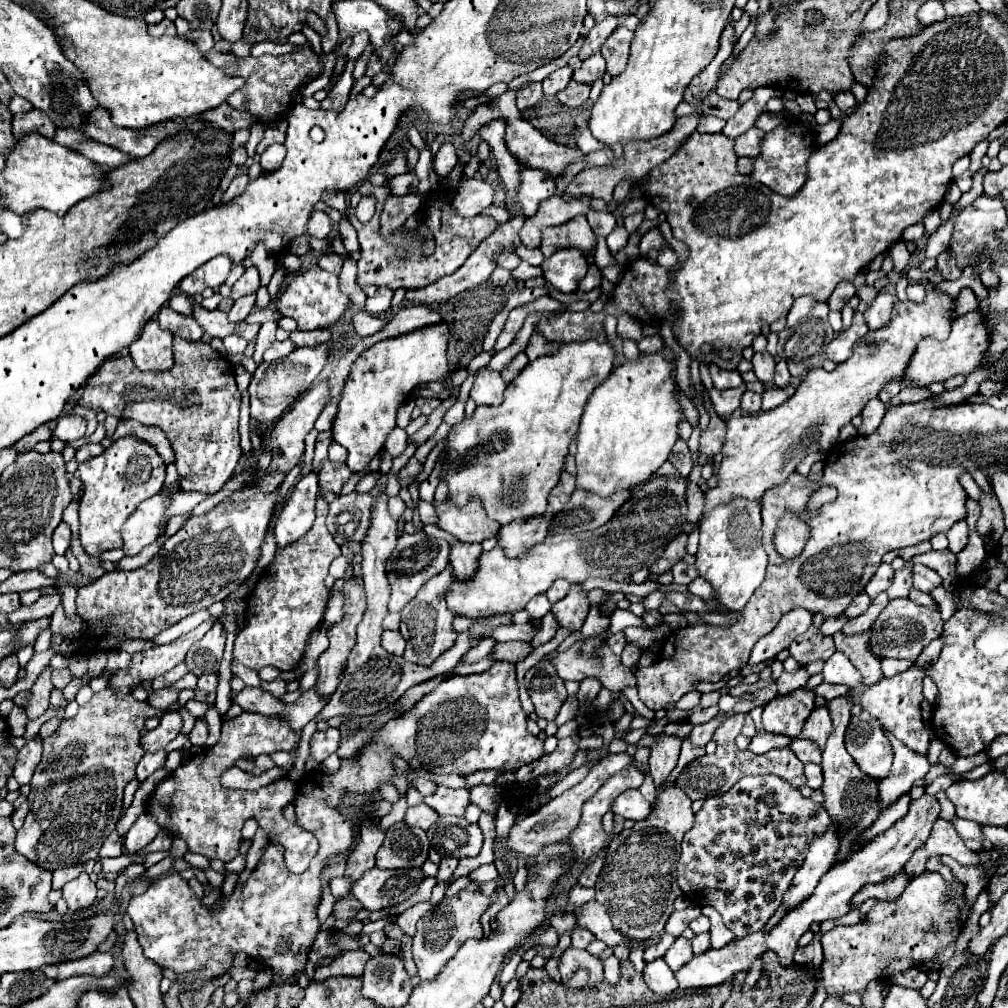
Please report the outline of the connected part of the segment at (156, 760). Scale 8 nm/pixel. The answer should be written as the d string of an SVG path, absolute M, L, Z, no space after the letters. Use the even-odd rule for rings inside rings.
M156 750L156 752L146 752L144 758L138 762L138 770L136 770L136 778L140 782L144 782L154 770L162 768L166 764L166 750Z

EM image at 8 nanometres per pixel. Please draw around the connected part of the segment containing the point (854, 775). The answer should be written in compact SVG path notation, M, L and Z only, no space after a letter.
M834 698L828 702L828 708L832 714L834 728L832 728L832 734L826 742L826 748L822 752L822 770L824 770L824 784L822 784L824 802L822 802L822 808L830 814L834 826L838 828L838 840L840 840L838 862L840 862L850 854L850 848L862 838L862 834L884 812L884 806L878 802L878 782L872 780L870 776L866 776L858 768L858 764L852 760L852 756L846 752L846 746L844 746L844 730L846 730L848 720L850 720L852 702L846 698Z

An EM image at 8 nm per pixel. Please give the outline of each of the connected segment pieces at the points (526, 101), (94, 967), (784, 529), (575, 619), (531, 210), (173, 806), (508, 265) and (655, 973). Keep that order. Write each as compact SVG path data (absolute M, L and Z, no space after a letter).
M532 82L532 84L528 84L528 86L518 88L516 98L518 98L520 110L532 108L532 106L542 98L542 86L540 86L540 82Z
M96 952L90 954L88 958L80 958L80 960L72 960L72 962L64 962L64 966L46 966L42 972L48 978L54 980L64 980L70 976L106 976L114 966L114 954L112 952Z
M786 512L786 516L780 520L780 526L776 528L776 538L774 538L778 554L794 558L796 554L800 554L809 535L810 528L806 522L798 520L794 513Z
M578 584L572 586L566 598L552 604L552 614L556 616L558 624L570 632L576 632L582 628L586 620L586 612L588 612L588 598L586 598L586 592L580 590Z
M526 166L522 170L522 184L520 184L520 206L524 216L534 216L540 202L556 194L554 178L546 170Z
M242 712L240 716L226 722L226 728L222 728L222 736L216 746L202 748L198 754L188 756L188 760L182 762L176 772L166 776L154 788L154 792L146 800L146 810L172 836L182 838L190 852L204 854L210 860L220 858L222 862L230 862L240 854L240 830L246 820L256 818L260 828L264 828L268 842L284 846L288 870L294 874L302 874L308 868L312 856L318 852L318 840L312 832L288 822L282 814L282 810L296 796L294 784L284 784L280 780L260 788L258 792L226 790L220 784L222 774L240 758L272 754L280 750L292 752L296 748L296 742L300 742L300 732L292 730L284 718Z
M500 252L500 254L496 254L496 258L494 258L494 264L502 266L502 268L506 268L506 270L514 270L520 262L522 262L522 260L520 260L514 252Z
M662 958L646 964L646 968L644 968L642 974L644 974L644 980L646 980L648 988L654 994L666 996L666 994L678 990L678 980L676 980L674 972L668 968L668 964Z

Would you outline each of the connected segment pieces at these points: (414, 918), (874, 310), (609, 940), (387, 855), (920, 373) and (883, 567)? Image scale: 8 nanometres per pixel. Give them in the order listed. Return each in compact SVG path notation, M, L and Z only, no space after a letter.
M429 901L417 903L403 912L396 923L404 934L413 936L416 932L415 925L418 920L428 912L432 912L434 908L436 908L436 905L431 904Z
M888 292L878 294L878 298L864 312L864 318L866 318L866 324L870 330L878 330L878 328L884 328L886 324L890 324L890 314L892 314L896 300L898 300L896 294L888 294Z
M596 900L586 902L580 910L576 910L576 914L578 914L578 924L582 928L590 930L598 940L606 942L610 948L620 946L620 944L628 946L630 950L636 950L636 948L644 950L646 948L646 942L642 942L642 940L630 940L628 936L624 938L624 934L614 928L604 906L600 906Z
M396 822L388 828L384 844L376 854L378 868L420 868L428 860L428 838L422 828L410 828Z
M968 312L964 316L958 316L950 324L950 336L948 340L936 340L936 338L922 338L920 344L916 346L902 378L902 386L918 386L926 388L932 382L944 382L952 376L964 374L968 376L970 372L980 366L984 354L988 350L988 338L986 338L986 326L980 318L978 312Z
M880 564L880 568L876 570L876 574L870 578L870 582L866 584L866 594L870 596L870 598L876 598L880 592L884 592L888 586L890 586L890 582L892 582L892 574L894 574L894 570L892 570L892 566L890 564Z

